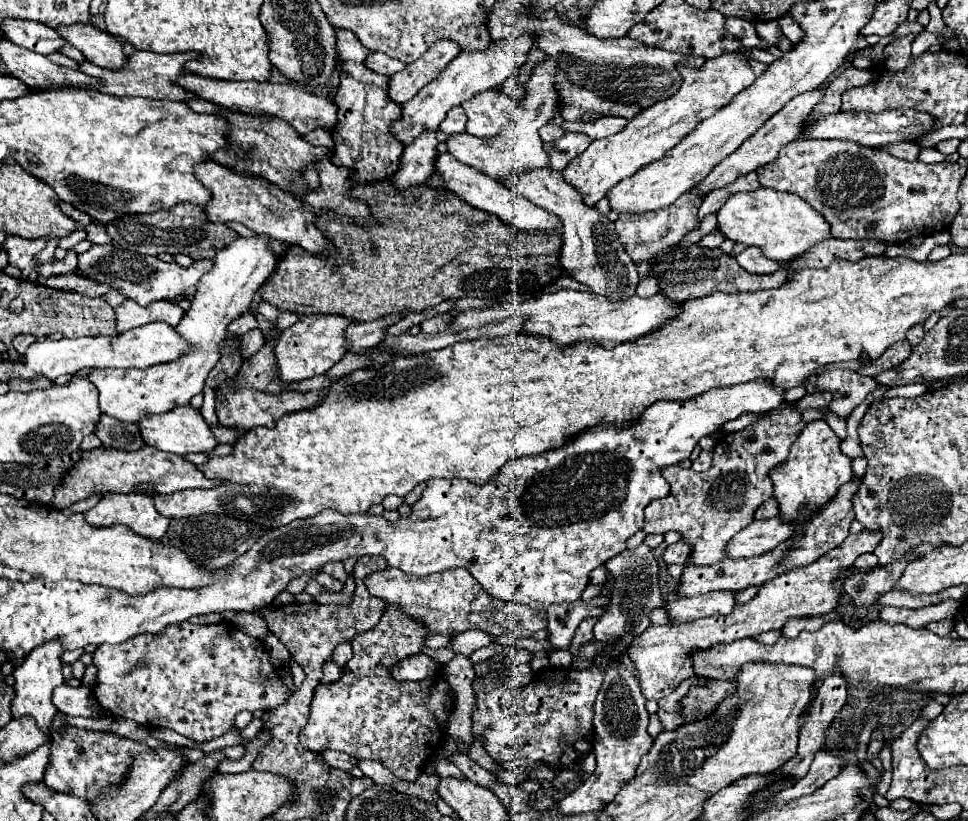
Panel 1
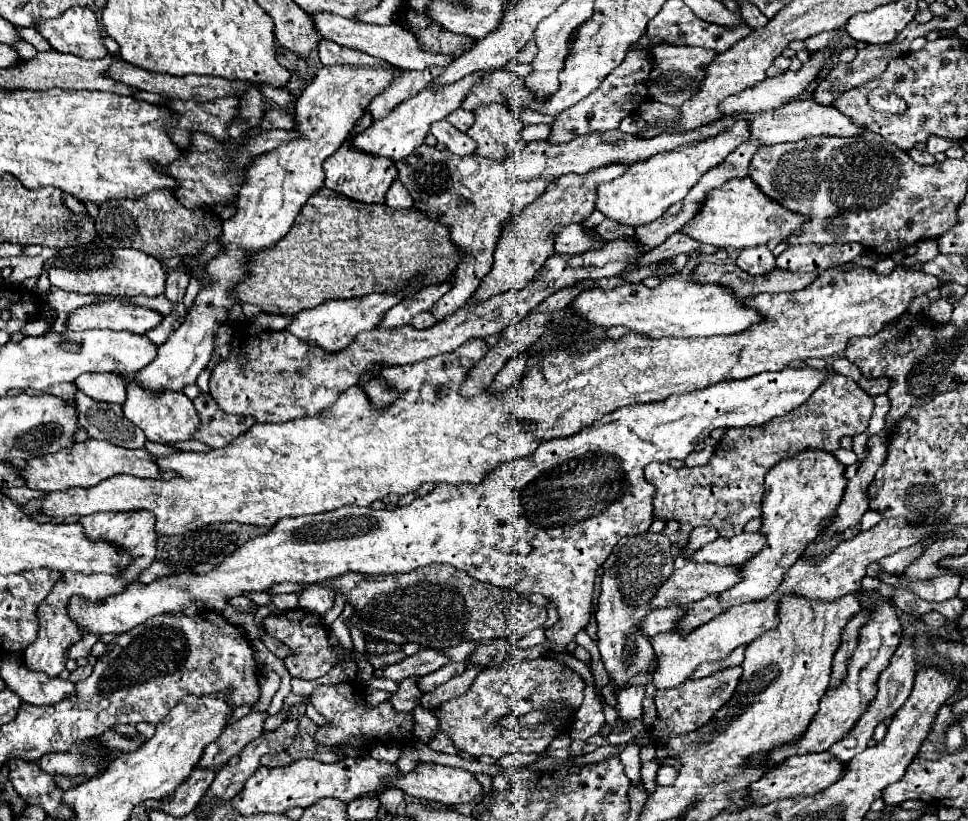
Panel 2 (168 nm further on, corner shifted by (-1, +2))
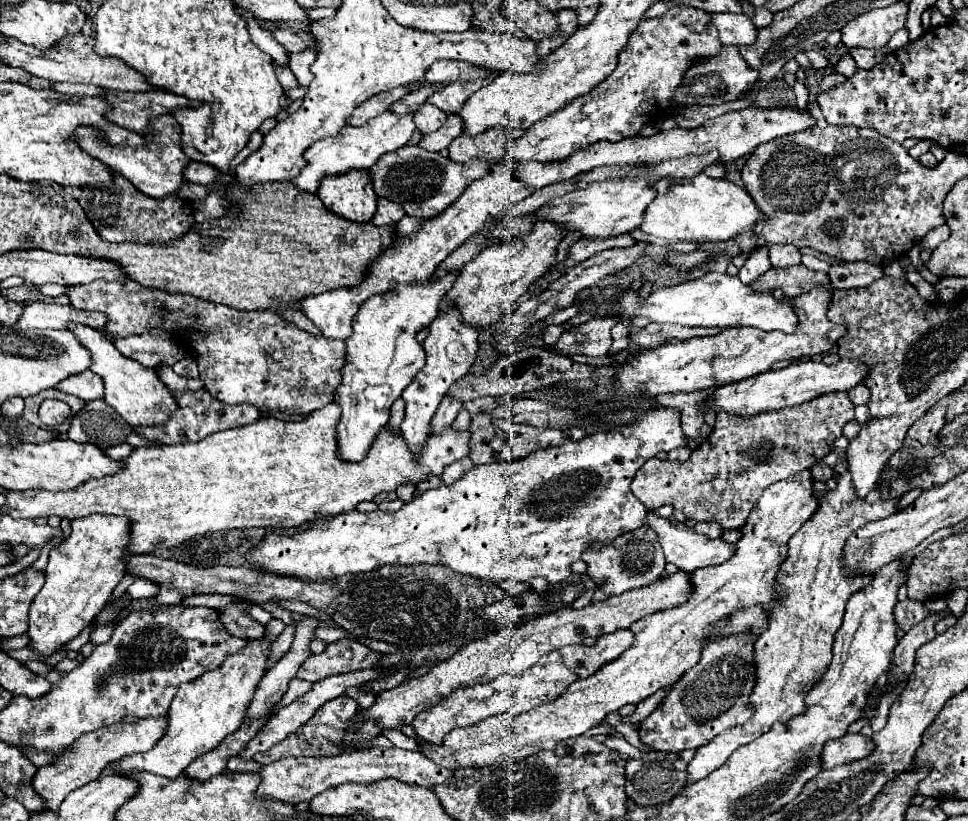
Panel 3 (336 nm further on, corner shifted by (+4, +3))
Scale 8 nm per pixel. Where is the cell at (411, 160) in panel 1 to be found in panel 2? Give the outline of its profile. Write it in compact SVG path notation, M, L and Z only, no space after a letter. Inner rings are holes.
M400 180L392 182L390 190L386 192L386 204L392 208L410 208L412 206L412 196Z

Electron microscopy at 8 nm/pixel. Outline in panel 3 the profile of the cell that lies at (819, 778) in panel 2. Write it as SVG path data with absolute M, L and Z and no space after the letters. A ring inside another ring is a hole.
M861 733L857 735L845 735L841 739L833 739L829 741L829 745L825 745L825 753L821 755L821 767L823 769L831 769L861 757L867 757L871 751L875 749L875 743L869 737L863 737Z

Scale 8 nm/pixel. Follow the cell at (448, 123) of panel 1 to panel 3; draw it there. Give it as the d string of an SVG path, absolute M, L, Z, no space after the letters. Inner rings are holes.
M449 115L445 125L433 133L427 133L421 137L421 141L417 143L421 149L425 151L443 151L449 147L449 143L461 133L461 119L457 115Z

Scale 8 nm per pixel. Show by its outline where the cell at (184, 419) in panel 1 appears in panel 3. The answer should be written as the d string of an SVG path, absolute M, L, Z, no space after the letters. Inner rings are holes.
M69 325L67 327L75 339L91 353L91 365L89 369L97 373L105 383L105 401L133 427L145 427L145 425L159 425L165 421L165 417L171 417L171 413L177 411L177 401L173 399L171 391L165 387L165 383L157 377L153 369L143 367L135 359L129 359L121 355L113 341L109 341L105 335L101 335L97 329L91 329L87 325Z

